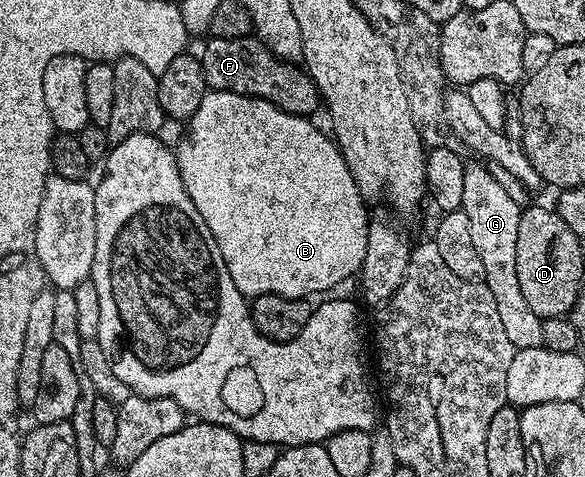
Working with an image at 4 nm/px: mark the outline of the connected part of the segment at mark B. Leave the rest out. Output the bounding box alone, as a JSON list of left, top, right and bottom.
[175,90,368,299]

